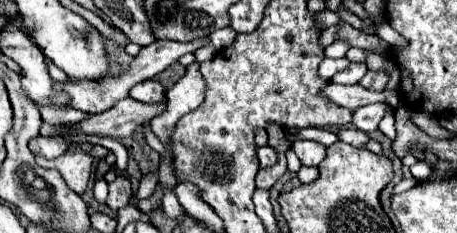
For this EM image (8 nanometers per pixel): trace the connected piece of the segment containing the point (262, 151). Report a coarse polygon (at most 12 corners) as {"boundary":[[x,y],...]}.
{"boundary":[[270,145],[258,149],[260,167],[268,169],[278,161]]}

